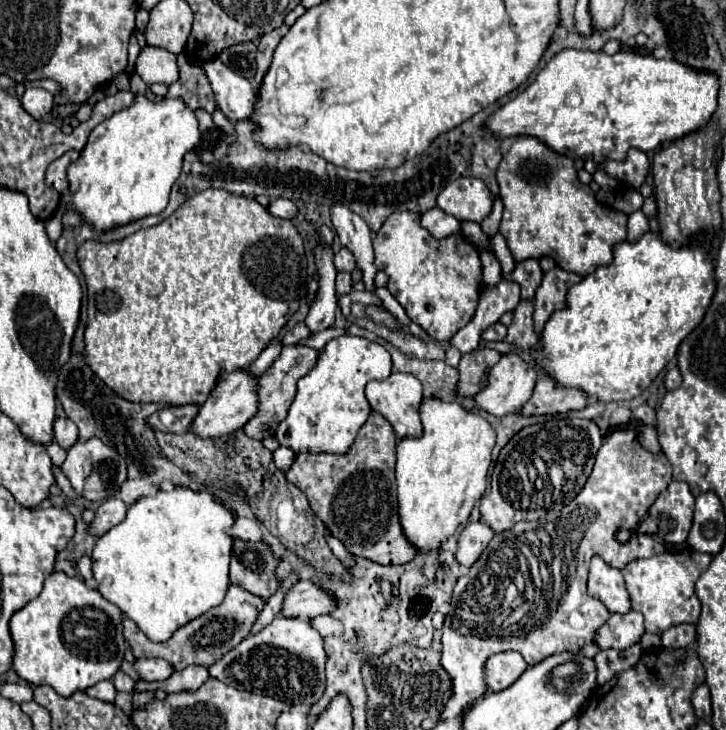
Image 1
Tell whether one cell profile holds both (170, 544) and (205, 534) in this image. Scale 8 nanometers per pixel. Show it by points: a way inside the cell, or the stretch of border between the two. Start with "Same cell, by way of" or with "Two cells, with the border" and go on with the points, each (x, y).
Same cell, by way of (186, 532)

